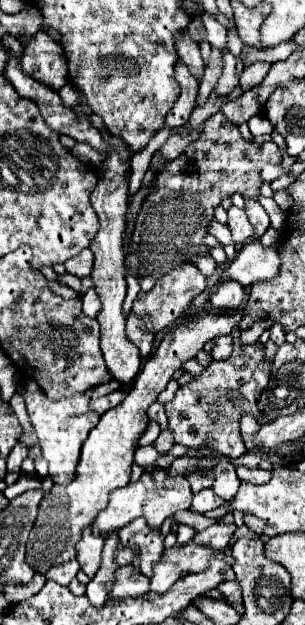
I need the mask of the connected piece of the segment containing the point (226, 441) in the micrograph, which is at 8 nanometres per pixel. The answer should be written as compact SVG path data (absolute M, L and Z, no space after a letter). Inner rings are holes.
M235 326L231 332L233 354L227 360L211 362L197 380L181 386L175 398L165 404L169 430L173 432L173 440L177 444L183 444L187 448L211 446L213 450L221 452L227 458L239 458L247 452L241 440L241 432L239 432L241 416L251 414L261 426L273 422L273 420L267 420L267 416L263 416L263 412L259 412L257 408L261 390L267 386L269 376L271 376L271 362L265 358L265 346L261 342L243 344L239 334L241 334L239 326ZM230 390L239 390L239 394L243 396L241 404L229 404L226 395ZM215 402L223 406L222 411L218 412L213 408Z

